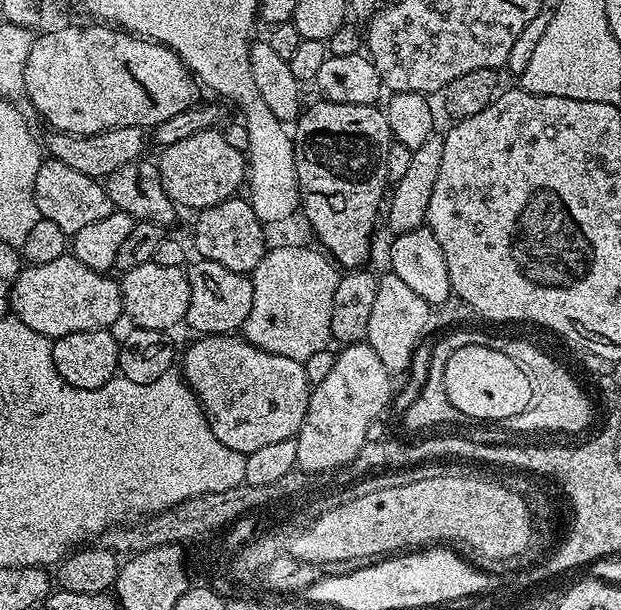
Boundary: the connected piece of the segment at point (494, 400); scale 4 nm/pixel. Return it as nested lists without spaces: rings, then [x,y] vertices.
[[[468,345],[456,350],[444,371],[444,385],[447,386],[448,398],[452,406],[462,412],[463,417],[474,420],[510,420],[513,416],[521,417],[530,407],[534,391],[530,379],[526,376],[525,367],[519,361],[508,358],[505,351],[490,349],[488,345]]]

